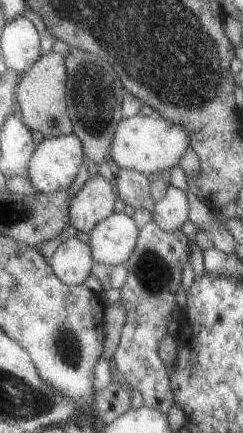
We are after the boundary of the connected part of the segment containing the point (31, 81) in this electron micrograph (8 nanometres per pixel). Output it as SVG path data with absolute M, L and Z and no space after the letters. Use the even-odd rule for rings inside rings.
M50 51L42 55L35 66L26 70L25 75L18 80L16 101L19 103L23 120L32 130L40 131L44 138L74 132L74 123L67 103L67 77L66 56Z

